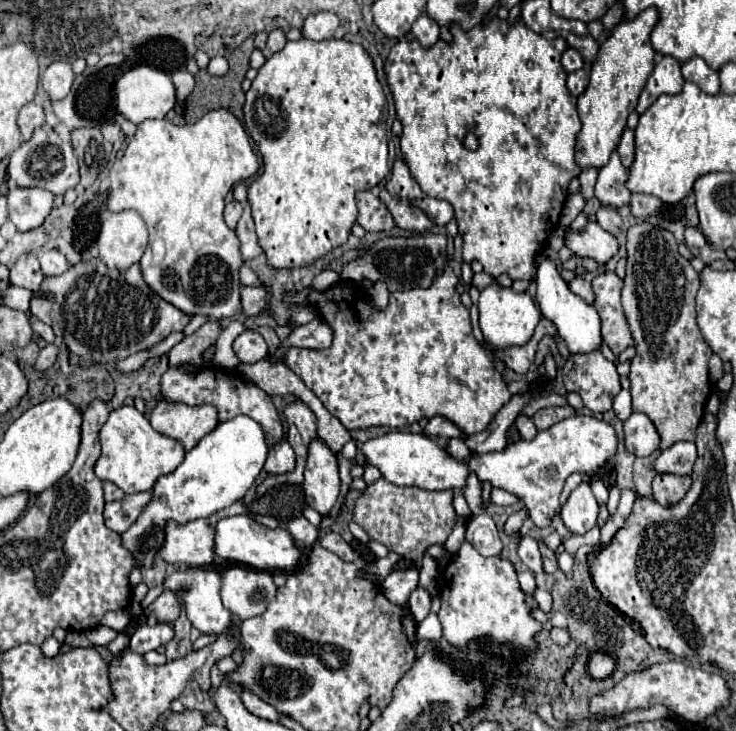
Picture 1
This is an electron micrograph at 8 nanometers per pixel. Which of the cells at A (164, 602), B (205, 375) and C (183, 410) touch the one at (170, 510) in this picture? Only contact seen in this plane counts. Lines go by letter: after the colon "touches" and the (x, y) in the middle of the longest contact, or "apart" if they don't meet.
A: apart
B: touches (261, 428)
C: touches (201, 438)

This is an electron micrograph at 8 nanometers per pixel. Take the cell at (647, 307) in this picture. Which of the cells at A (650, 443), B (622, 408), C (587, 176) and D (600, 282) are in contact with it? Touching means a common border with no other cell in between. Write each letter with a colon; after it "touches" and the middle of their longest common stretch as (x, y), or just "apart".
A: touches (651, 422)
B: touches (630, 401)
C: apart
D: touches (625, 313)

